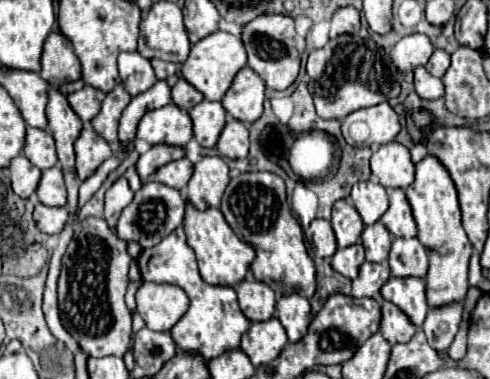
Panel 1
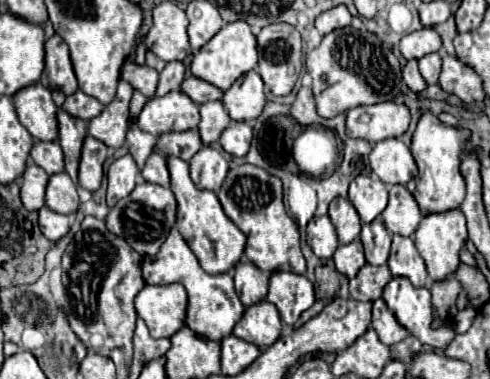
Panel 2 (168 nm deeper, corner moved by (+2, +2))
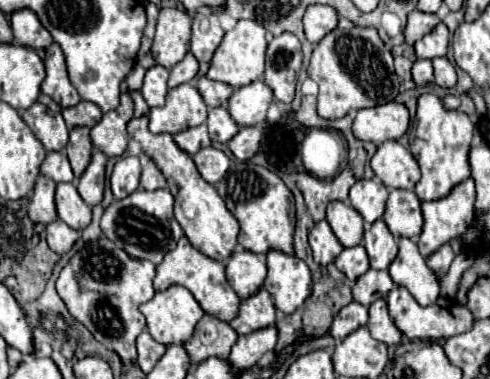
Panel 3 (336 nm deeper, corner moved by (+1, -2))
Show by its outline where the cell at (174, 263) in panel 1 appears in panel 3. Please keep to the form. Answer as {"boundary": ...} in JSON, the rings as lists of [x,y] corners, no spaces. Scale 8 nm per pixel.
{"boundary":[[[183,236],[177,244],[177,248],[173,252],[167,252],[163,262],[157,266],[157,276],[153,280],[153,286],[155,290],[165,290],[173,284],[179,284],[179,286],[185,286],[193,296],[195,300],[201,304],[201,308],[211,314],[211,316],[217,316],[225,322],[231,322],[235,316],[237,316],[237,308],[239,308],[239,296],[235,294],[235,290],[229,286],[227,278],[225,278],[225,264],[219,262],[219,260],[213,260],[209,256],[205,256],[203,252],[199,252],[197,248],[191,246],[191,242]]]}

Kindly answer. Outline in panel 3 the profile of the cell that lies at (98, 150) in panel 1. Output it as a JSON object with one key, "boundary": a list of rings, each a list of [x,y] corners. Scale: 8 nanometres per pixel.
{"boundary":[[[99,150],[93,152],[93,158],[87,166],[87,170],[83,172],[83,176],[79,178],[77,190],[81,194],[81,198],[89,204],[95,206],[103,200],[103,190],[105,190],[105,164],[107,164],[107,156]]]}

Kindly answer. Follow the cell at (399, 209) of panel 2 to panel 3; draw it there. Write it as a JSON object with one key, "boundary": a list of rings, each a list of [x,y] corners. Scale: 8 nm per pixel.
{"boundary":[[[391,190],[383,220],[395,238],[419,238],[423,228],[421,200],[411,190]]]}

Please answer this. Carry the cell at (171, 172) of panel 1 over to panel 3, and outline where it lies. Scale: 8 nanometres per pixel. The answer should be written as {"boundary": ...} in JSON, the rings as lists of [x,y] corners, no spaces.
{"boundary":[[[145,154],[139,156],[141,158],[141,188],[143,190],[159,190],[159,188],[167,188],[167,180],[161,174],[161,170],[155,166],[155,162],[151,158],[147,158]]]}

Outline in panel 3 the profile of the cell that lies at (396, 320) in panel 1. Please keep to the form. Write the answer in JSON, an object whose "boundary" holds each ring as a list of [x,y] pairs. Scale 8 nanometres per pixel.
{"boundary":[[[379,298],[369,306],[367,328],[375,340],[385,342],[387,346],[397,346],[401,342],[401,332],[387,312],[385,298]]]}

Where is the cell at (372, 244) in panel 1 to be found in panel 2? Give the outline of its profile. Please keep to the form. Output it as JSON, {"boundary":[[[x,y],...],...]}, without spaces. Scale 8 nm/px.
{"boundary":[[[380,216],[376,220],[372,220],[370,224],[362,226],[360,238],[362,238],[362,244],[364,244],[368,264],[380,266],[380,264],[384,264],[388,260],[392,234],[384,228],[384,222],[380,220]]]}

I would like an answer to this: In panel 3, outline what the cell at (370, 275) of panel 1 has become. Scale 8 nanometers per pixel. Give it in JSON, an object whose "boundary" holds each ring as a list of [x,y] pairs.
{"boundary":[[[367,270],[363,276],[357,278],[353,286],[353,300],[363,306],[369,306],[373,300],[385,298],[393,286],[395,284],[387,270],[381,270],[381,272]]]}

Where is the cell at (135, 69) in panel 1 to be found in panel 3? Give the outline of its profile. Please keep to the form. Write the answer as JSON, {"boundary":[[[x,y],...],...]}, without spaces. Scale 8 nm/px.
{"boundary":[[[153,66],[153,68],[147,70],[141,92],[143,92],[143,98],[145,98],[149,108],[165,104],[165,96],[167,96],[167,90],[169,90],[167,78],[169,78],[169,70],[163,68],[163,66]]]}

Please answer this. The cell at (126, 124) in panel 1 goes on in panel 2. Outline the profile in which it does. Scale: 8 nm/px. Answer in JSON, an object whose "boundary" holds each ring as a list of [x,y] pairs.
{"boundary":[[[168,62],[166,68],[160,72],[160,82],[154,96],[166,96],[172,90],[178,90],[184,80],[184,64],[182,62]]]}

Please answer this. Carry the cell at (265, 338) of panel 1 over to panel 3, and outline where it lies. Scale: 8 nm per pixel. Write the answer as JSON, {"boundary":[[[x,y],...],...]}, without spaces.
{"boundary":[[[263,286],[253,296],[241,300],[237,316],[229,322],[229,326],[239,336],[273,326],[273,324],[275,324],[275,304]]]}

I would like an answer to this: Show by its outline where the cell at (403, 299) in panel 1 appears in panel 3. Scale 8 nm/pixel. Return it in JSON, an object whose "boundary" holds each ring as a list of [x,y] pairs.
{"boundary":[[[395,286],[389,296],[387,296],[387,304],[389,304],[389,314],[395,322],[395,326],[409,336],[411,340],[439,340],[439,338],[449,338],[449,336],[457,336],[463,332],[469,332],[473,326],[473,314],[467,310],[467,306],[457,304],[455,300],[447,300],[447,298],[439,298],[435,304],[431,306],[419,306],[415,302],[415,298],[409,294],[407,288],[403,286]]]}

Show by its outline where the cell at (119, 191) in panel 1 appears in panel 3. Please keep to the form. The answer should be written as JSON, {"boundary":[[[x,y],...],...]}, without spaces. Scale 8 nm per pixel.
{"boundary":[[[123,156],[117,160],[113,174],[111,174],[111,188],[117,200],[129,196],[139,188],[141,164],[137,156]]]}

